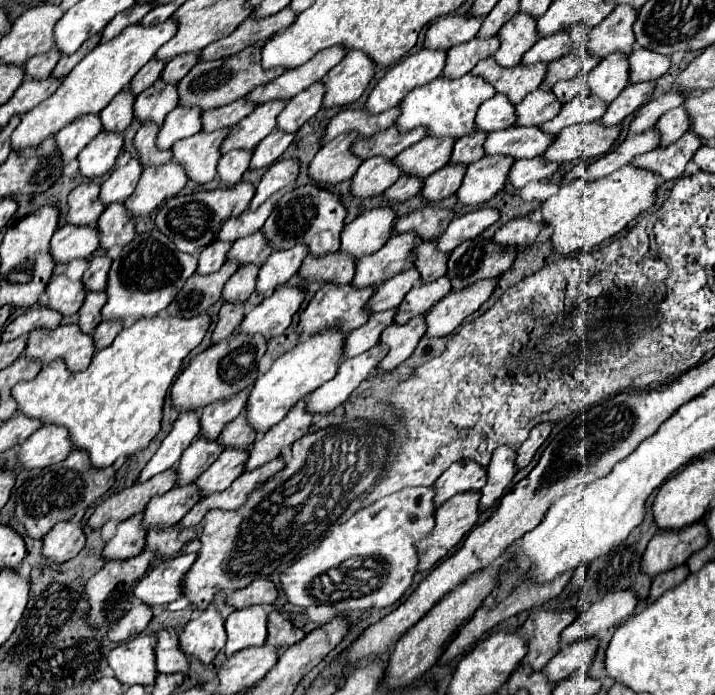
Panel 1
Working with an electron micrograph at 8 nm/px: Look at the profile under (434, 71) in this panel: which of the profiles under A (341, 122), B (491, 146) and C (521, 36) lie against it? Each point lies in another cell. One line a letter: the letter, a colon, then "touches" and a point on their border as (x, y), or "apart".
A: touches (380, 111)
B: apart
C: apart

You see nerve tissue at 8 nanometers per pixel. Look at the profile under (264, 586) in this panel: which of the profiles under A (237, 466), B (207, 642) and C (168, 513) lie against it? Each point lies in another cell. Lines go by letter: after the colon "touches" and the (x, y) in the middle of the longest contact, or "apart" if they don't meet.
A: apart
B: touches (227, 603)
C: apart

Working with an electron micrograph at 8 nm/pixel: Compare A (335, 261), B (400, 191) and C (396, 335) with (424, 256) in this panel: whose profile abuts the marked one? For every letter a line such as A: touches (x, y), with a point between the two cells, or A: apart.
A: apart
B: apart
C: apart

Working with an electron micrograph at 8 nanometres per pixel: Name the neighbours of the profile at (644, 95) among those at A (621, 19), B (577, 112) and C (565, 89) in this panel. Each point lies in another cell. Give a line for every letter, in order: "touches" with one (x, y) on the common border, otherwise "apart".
A: apart
B: touches (604, 112)
C: apart

